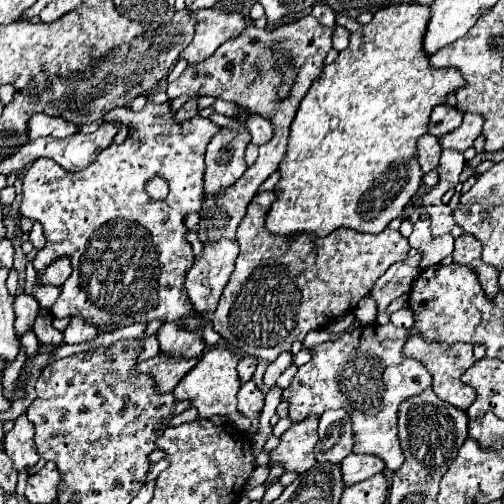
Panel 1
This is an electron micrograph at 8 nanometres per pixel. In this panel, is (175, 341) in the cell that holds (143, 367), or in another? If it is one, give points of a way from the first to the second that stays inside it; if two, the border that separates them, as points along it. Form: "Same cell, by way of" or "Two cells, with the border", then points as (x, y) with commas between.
Two cells, with the border (159, 353), (161, 355), (171, 356), (172, 358), (199, 358)

